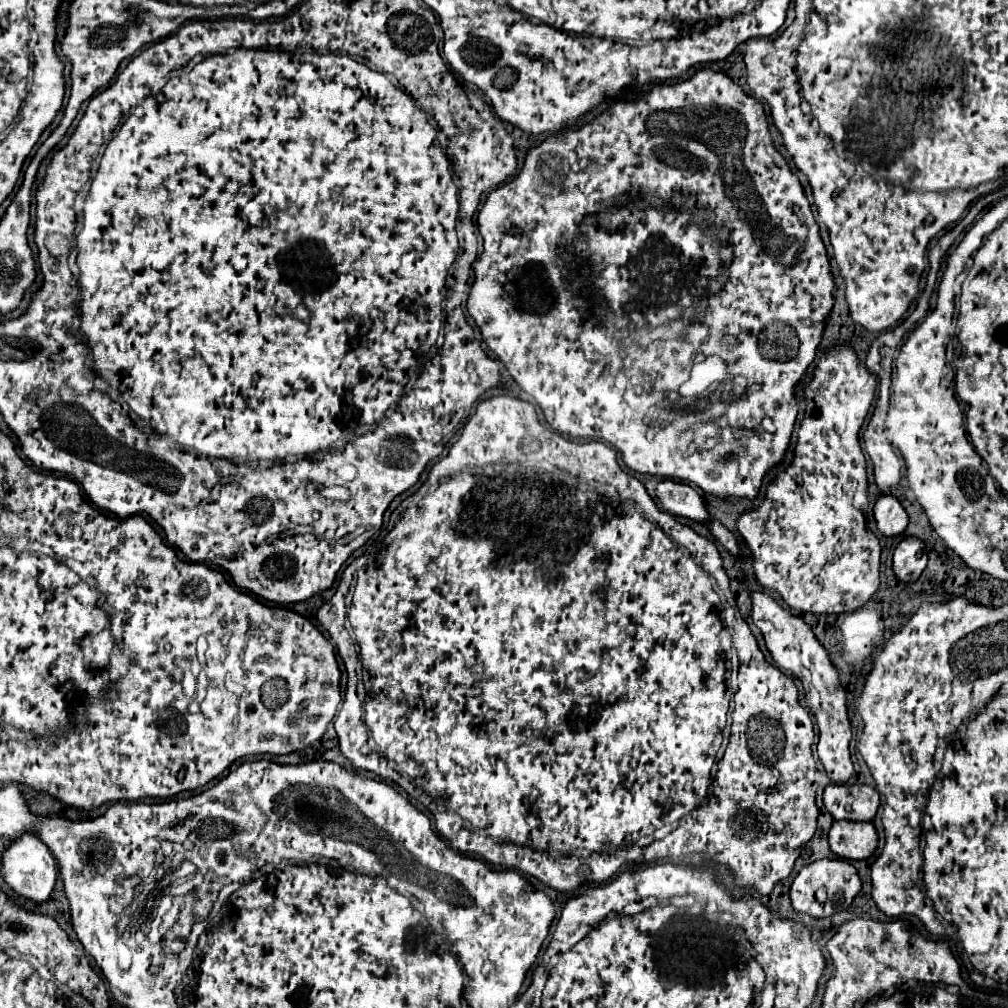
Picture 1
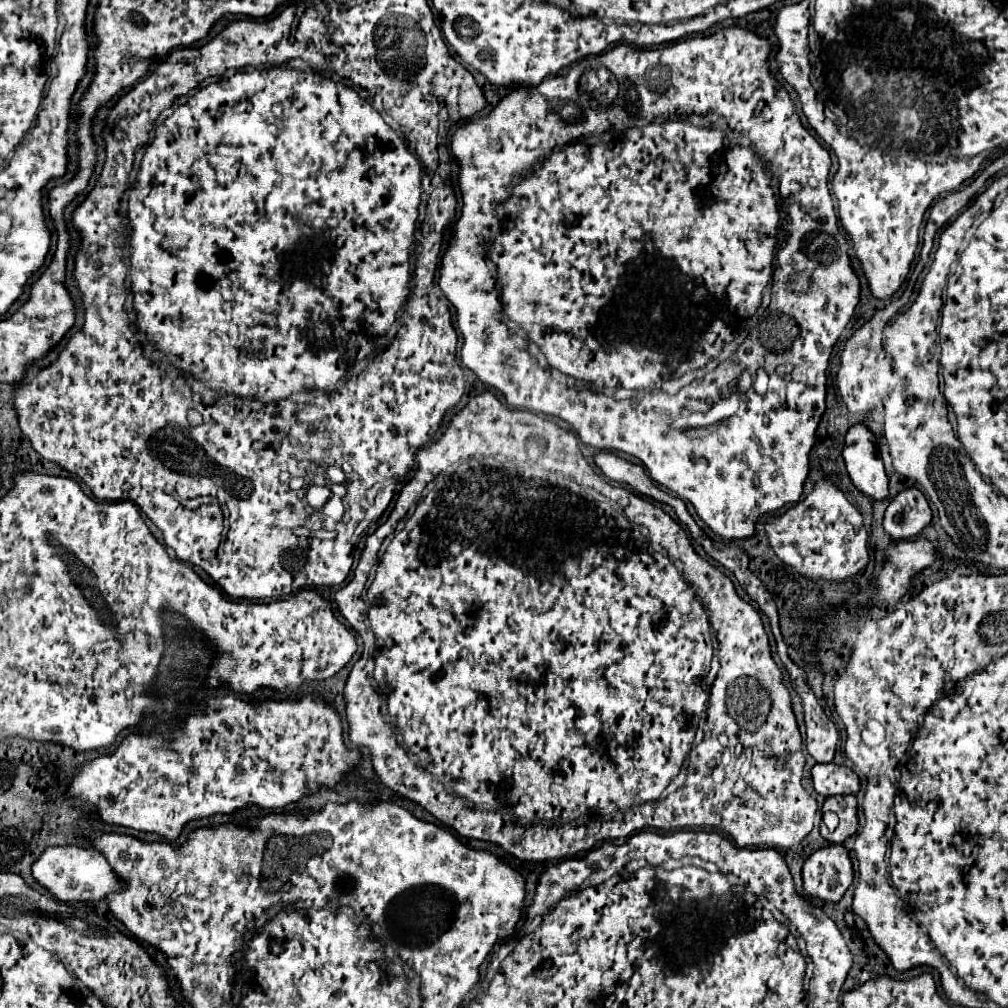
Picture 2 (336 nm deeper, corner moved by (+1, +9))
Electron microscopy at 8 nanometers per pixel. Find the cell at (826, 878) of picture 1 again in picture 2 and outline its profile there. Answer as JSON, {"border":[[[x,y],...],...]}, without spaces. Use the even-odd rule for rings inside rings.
{"border":[[[843,845],[815,851],[803,865],[803,889],[823,901],[839,901],[853,883],[853,865]]]}

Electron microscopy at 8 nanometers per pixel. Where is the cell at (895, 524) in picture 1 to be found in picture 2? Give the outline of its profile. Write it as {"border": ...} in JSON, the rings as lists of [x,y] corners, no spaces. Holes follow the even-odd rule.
{"border":[[[861,423],[853,425],[847,431],[843,459],[847,465],[847,473],[851,483],[867,497],[875,501],[883,501],[889,497],[889,485],[885,467],[879,455],[879,447],[875,435]]]}

